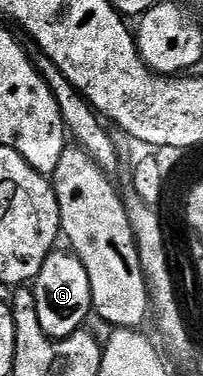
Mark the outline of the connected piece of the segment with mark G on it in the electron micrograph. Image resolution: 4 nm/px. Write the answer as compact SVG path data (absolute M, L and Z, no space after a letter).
M54 249L49 253L34 280L38 325L42 325L42 333L46 333L50 339L70 337L85 326L88 316L93 312L86 265L82 265L80 258L71 250L60 250Z

